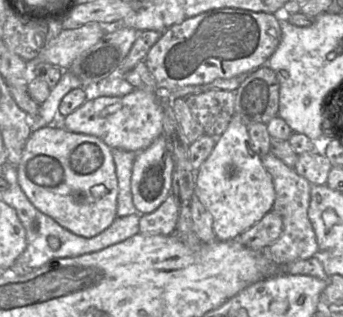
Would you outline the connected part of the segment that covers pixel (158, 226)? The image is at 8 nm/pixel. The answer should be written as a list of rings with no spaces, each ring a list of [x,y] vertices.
[[[171,193],[155,211],[141,215],[139,231],[145,235],[172,235],[177,220],[178,203]]]

